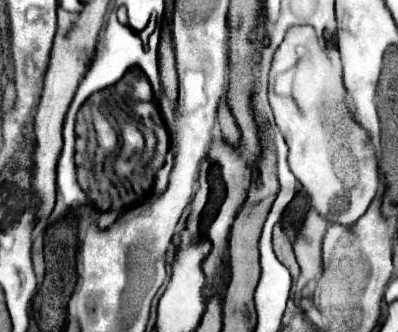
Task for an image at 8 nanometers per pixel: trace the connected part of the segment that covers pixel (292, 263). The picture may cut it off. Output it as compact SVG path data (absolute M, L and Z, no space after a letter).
M276 225L276 231L274 231L274 247L276 247L276 257L290 269L290 273L292 273L292 277L296 281L298 275L300 275L300 267L296 263L296 257L294 257L294 251L292 251L292 243L286 237L286 233L282 231L280 225Z

